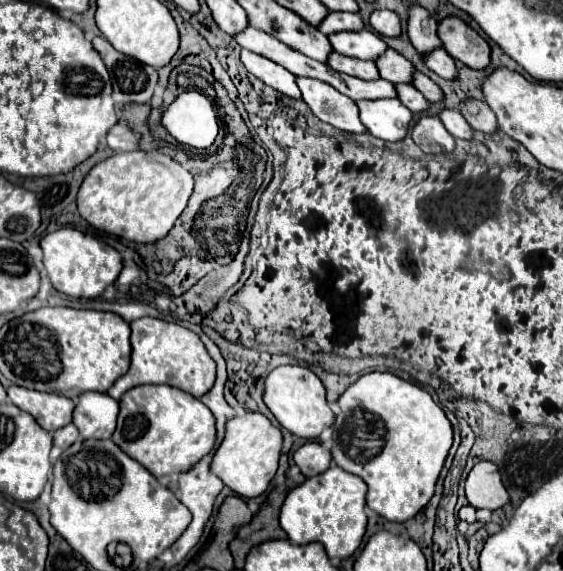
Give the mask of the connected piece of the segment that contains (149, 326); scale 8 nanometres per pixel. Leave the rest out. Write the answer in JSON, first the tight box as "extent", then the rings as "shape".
{"extent":[106,316,216,400],"shape":[[[150,316],[130,322],[130,330],[132,330],[130,370],[112,384],[112,388],[106,392],[108,396],[112,396],[114,400],[120,400],[120,396],[126,390],[140,384],[168,384],[192,394],[194,398],[200,398],[212,388],[216,378],[216,364],[210,358],[198,334],[194,334],[192,330],[180,324],[166,322],[160,318],[150,318]]]}

